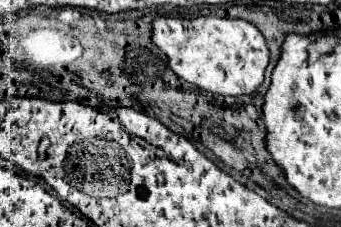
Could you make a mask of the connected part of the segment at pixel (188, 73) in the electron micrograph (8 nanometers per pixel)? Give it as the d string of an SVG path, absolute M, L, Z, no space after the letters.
M158 16L153 21L153 43L169 57L171 69L181 79L217 95L253 93L263 83L269 65L269 47L263 33L243 19Z

